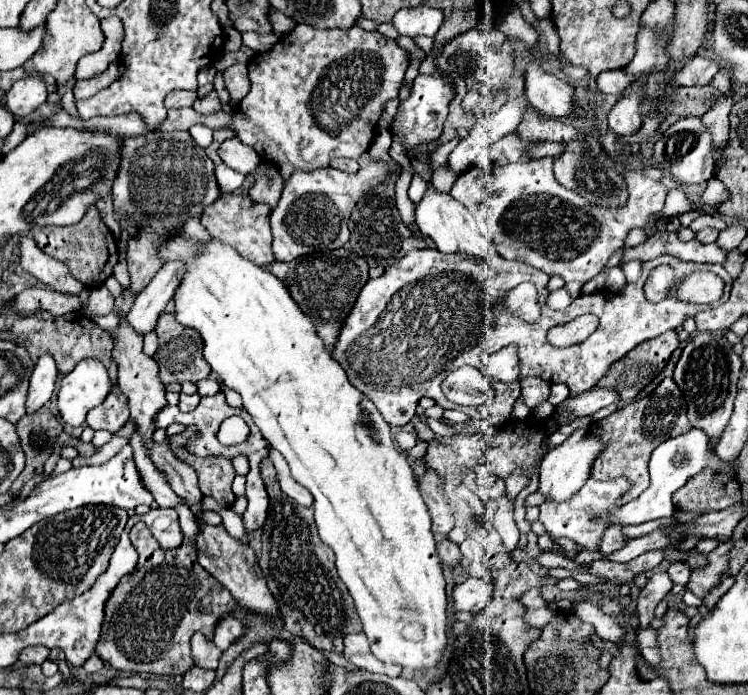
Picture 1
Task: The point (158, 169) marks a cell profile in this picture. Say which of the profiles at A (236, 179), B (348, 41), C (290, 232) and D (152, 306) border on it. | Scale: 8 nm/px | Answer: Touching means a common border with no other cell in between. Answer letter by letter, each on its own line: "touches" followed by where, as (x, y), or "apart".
A: touches (216, 181)
B: touches (174, 130)
C: apart
D: touches (150, 280)

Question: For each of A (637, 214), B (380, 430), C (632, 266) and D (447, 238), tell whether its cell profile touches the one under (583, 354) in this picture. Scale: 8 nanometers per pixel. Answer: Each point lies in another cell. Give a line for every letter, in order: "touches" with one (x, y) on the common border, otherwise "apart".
A: touches (526, 264)
B: touches (360, 390)
C: touches (634, 280)
D: touches (458, 253)

